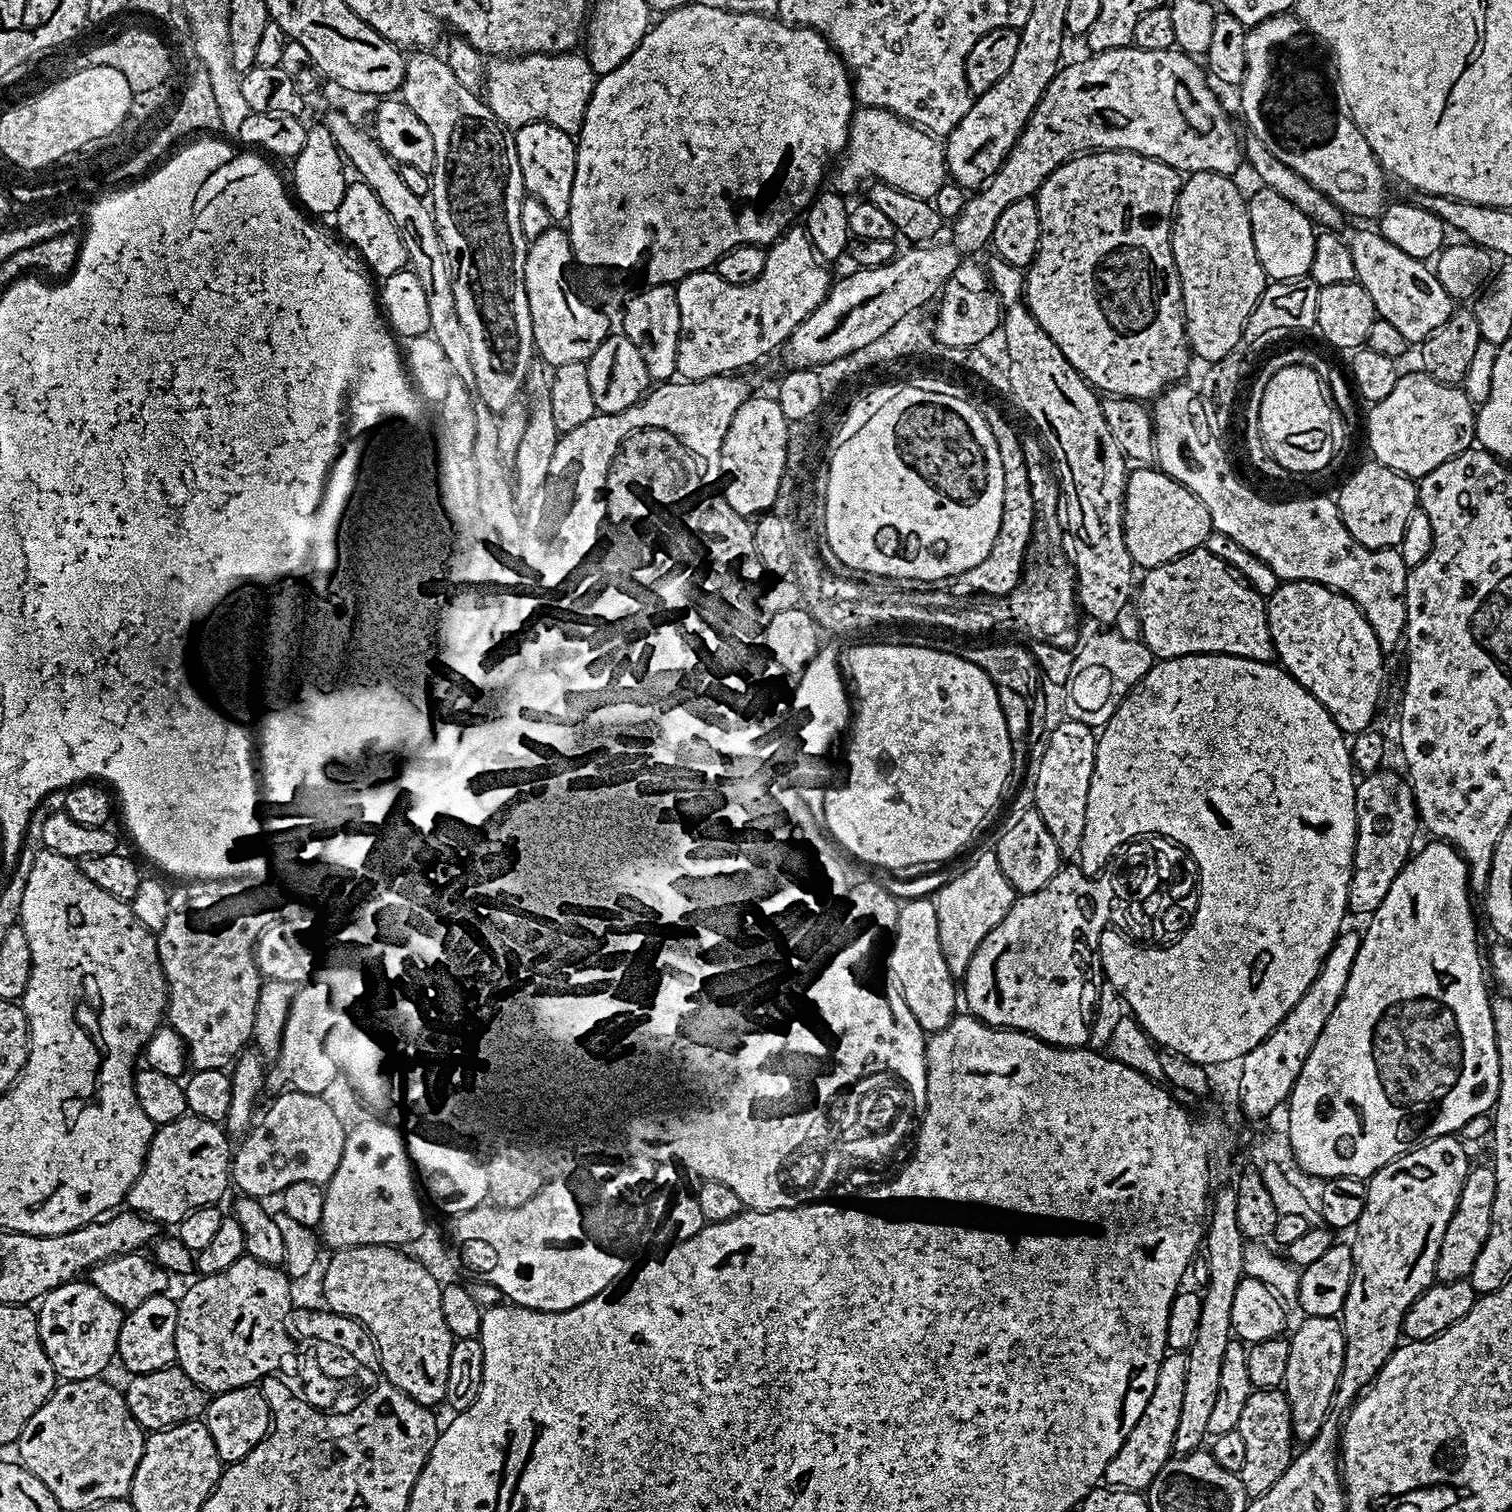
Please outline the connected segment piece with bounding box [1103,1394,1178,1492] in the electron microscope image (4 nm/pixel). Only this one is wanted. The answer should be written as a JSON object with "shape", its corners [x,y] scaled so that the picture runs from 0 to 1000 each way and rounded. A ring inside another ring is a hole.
{"shape":[[[769,923],[763,923],[759,931],[750,940],[750,946],[745,948],[745,954],[737,962],[737,964],[731,970],[729,981],[734,984],[744,984],[745,987],[757,987],[763,980],[766,972],[776,962],[775,954],[776,946],[779,946],[779,933],[774,933],[770,929]]]}

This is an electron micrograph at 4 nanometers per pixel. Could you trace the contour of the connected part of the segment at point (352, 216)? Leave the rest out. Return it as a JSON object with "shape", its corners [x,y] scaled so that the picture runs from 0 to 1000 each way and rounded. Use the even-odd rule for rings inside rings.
{"shape":[[[240,120],[231,121],[229,126],[226,128],[226,134],[221,141],[221,146],[223,152],[228,156],[227,158],[235,165],[237,171],[243,175],[247,183],[253,184],[261,180],[268,179],[270,166],[269,163],[266,163],[263,149],[261,149],[261,144],[255,142],[253,134],[250,134],[250,128],[247,128],[245,123],[242,123]]]}

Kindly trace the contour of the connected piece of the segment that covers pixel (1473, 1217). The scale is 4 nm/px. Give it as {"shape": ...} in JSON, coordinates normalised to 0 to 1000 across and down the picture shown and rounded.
{"shape":[[[986,771],[974,772],[972,774],[971,778],[967,782],[963,800],[956,811],[956,816],[954,816],[954,824],[951,827],[950,847],[952,849],[970,847],[972,843],[975,840],[975,834],[978,833],[978,827],[980,827],[980,824],[985,816],[988,787],[991,787],[991,782]]]}

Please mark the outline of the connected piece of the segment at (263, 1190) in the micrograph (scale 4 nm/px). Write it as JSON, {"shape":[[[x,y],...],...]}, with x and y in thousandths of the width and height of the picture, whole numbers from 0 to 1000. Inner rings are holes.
{"shape":[[[189,721],[185,723],[181,728],[182,728],[179,733],[177,734],[176,737],[171,739],[171,741],[166,745],[166,747],[159,753],[160,757],[158,758],[157,762],[154,763],[152,767],[152,779],[154,784],[159,786],[157,786],[161,790],[167,791],[169,793],[172,793],[173,791],[177,791],[177,790],[181,790],[181,788],[188,788],[189,784],[193,784],[196,781],[207,781],[210,784],[216,783],[221,776],[221,774],[223,773],[224,769],[226,768],[226,765],[228,763],[228,759],[228,753],[229,751],[229,743],[227,743],[226,739],[224,738],[223,735],[221,734],[220,731],[216,728],[214,724],[205,724],[202,722],[196,722],[195,721]]]}

